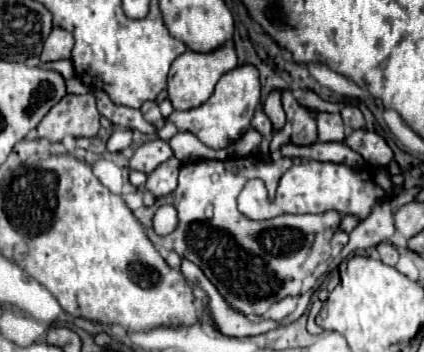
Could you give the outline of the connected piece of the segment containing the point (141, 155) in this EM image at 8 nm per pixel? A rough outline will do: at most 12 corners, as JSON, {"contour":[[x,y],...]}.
{"contour":[[165,140],[139,146],[129,168],[151,174],[173,156]]}

